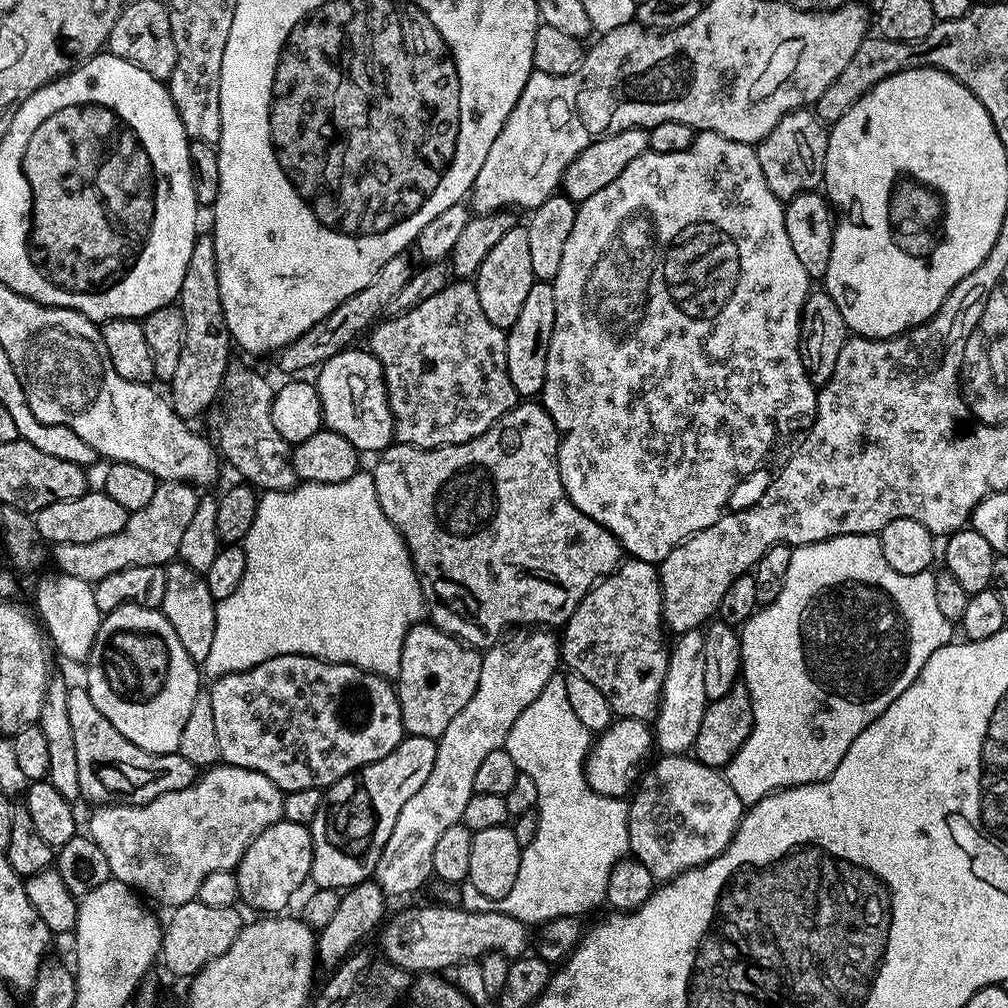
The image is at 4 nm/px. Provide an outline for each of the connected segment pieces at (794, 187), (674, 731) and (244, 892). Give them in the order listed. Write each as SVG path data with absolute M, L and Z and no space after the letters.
M807 107L795 108L793 112L788 112L783 118L782 122L778 122L778 126L774 126L774 130L770 130L770 134L766 134L766 138L762 138L759 144L755 145L756 157L758 158L758 166L762 166L762 175L766 177L766 186L770 186L772 193L782 202L793 200L798 194L803 192L817 191L823 185L824 171L826 170L826 150L828 149L828 133L829 129L826 127L823 120L816 117L815 111L809 110Z
M700 628L679 633L676 645L671 645L666 666L666 678L660 695L660 709L654 717L654 744L663 755L684 754L695 745L702 714L710 703L706 694L706 638Z
M281 819L262 830L248 843L248 848L234 869L236 895L260 914L280 914L292 895L312 875L312 833L303 824Z

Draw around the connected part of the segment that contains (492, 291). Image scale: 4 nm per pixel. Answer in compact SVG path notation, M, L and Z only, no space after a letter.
M517 226L506 230L494 250L486 254L486 262L476 271L474 283L478 290L478 303L486 313L486 318L494 322L494 326L505 330L518 322L518 313L522 310L522 302L526 302L526 294L530 294L530 286L534 277L530 270L530 245L526 227Z

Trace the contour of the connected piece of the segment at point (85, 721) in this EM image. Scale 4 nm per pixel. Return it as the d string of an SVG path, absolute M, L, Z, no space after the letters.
M69 687L66 694L66 707L70 718L70 727L74 734L74 750L78 757L78 786L80 795L85 801L93 800L93 805L96 806L145 804L162 794L190 786L196 779L198 775L196 765L186 762L186 758L182 758L179 752L150 754L146 750L142 750L142 746L134 746L134 742L130 742L130 738L118 734L118 730L114 730L114 726L110 726L110 722L102 714L102 710L98 710L98 706L94 706L87 687Z

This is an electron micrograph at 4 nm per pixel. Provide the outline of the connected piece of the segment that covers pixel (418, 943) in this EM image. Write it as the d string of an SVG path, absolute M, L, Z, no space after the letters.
M432 904L429 908L408 908L397 916L389 915L379 929L380 948L385 960L409 974L440 974L448 968L455 969L457 964L479 961L487 952L500 952L509 958L523 956L529 951L528 928L521 917L508 916L505 912L467 912L464 908L439 908Z

